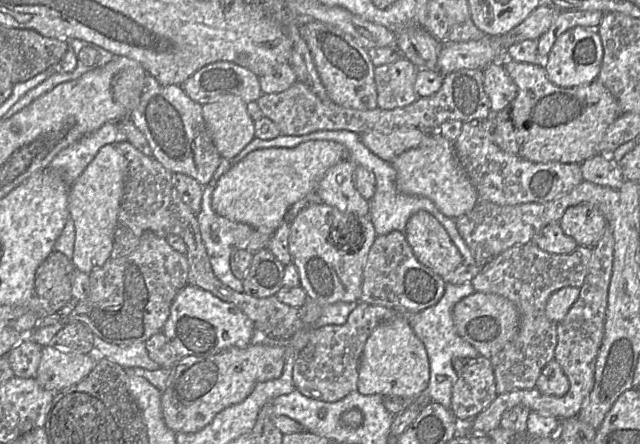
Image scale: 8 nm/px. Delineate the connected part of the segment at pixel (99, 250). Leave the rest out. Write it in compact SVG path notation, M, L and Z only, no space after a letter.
M106 144L70 186L68 210L75 224L74 252L70 260L75 269L90 274L110 258L126 175L126 158L113 144Z

